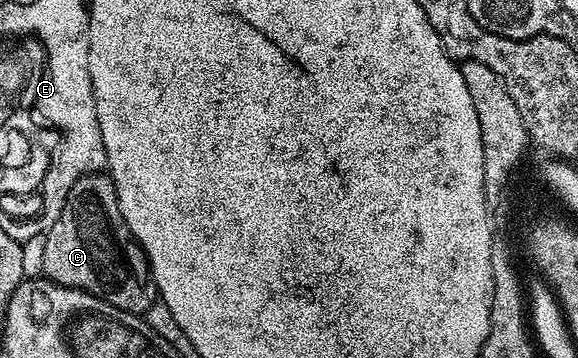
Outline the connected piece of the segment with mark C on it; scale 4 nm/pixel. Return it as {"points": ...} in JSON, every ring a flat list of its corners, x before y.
{"points":[[104,171,91,172,80,176,71,186,65,199,60,218,44,233,43,262,39,266,44,279,62,284,65,288,78,288,91,295,106,300,113,307,124,312,143,314,158,299,157,285,149,270,149,260,144,250,134,240,123,214,119,210,119,198,115,194,113,179]]}

